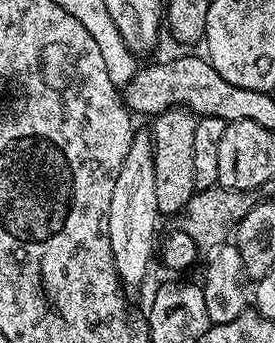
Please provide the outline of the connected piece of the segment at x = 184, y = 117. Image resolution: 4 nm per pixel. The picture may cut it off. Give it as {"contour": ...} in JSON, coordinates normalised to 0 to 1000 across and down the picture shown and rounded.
{"contour":[[[622,312],[556,344],[553,408],[567,475],[567,603],[578,624],[658,624],[713,557],[713,359],[720,341],[673,312]]]}

